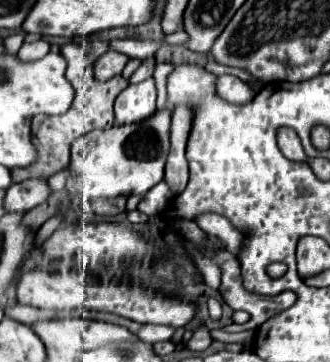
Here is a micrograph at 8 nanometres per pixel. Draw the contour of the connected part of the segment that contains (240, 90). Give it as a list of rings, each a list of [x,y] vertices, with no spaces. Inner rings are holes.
[[[223,74],[217,78],[217,92],[233,104],[245,104],[251,100],[249,86],[233,74]]]

